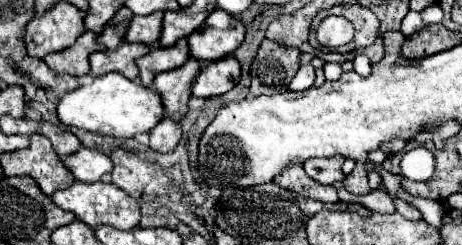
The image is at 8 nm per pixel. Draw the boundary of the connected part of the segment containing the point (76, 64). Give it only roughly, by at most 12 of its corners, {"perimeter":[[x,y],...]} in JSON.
{"perimeter":[[87,30],[71,48],[43,60],[55,72],[83,76],[101,50]]}

